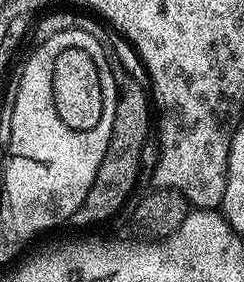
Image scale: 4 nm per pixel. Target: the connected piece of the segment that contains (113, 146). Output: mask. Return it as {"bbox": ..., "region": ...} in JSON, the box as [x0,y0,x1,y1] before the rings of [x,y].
{"bbox":[71,70,150,226],"region":[[[124,70],[115,71],[114,81],[118,93],[106,156],[102,156],[102,164],[98,164],[98,172],[94,176],[94,184],[90,184],[90,192],[86,192],[86,200],[72,213],[71,225],[96,226],[114,217],[123,208],[124,201],[131,196],[136,186],[136,177],[140,174],[140,161],[144,158],[144,145],[148,142],[150,94]]]}

